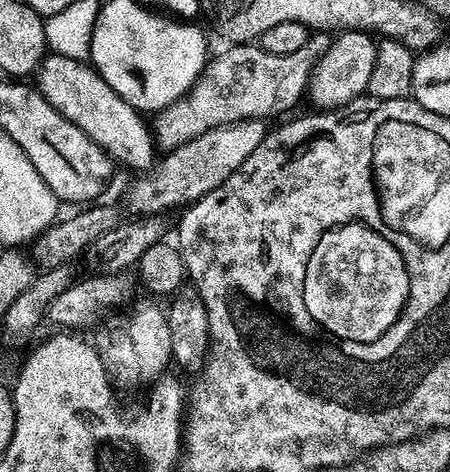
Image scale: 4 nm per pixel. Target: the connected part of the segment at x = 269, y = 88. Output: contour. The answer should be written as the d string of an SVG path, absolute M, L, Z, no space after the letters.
M315 32L314 34L311 34L309 36L309 39L306 43L306 45L302 46L300 49L297 50L296 53L290 53L285 56L279 56L278 54L270 54L266 53L265 50L262 50L257 44L251 43L251 44L233 44L232 46L229 46L228 50L226 50L224 53L218 53L214 58L216 60L216 65L214 67L210 67L210 71L206 73L206 77L200 81L200 85L198 87L192 87L191 90L189 90L183 97L179 98L177 101L172 102L169 104L169 106L164 107L163 110L160 112L157 112L154 116L154 123L151 122L150 129L153 133L153 138L155 139L155 142L160 146L160 144L168 145L167 148L169 150L173 150L177 147L180 147L182 144L186 144L190 142L190 140L204 134L208 130L212 130L216 127L223 127L223 124L225 121L228 121L228 119L236 119L236 117L244 117L244 118L252 118L257 121L260 121L260 113L266 113L268 114L268 111L270 109L274 109L276 105L280 105L280 112L282 114L282 107L285 107L286 105L290 105L293 108L295 108L299 104L299 97L301 97L305 94L305 91L307 90L308 81L311 78L311 71L313 67L316 66L316 63L318 60L320 60L326 53L326 50L330 47L333 41L333 36L329 32Z

